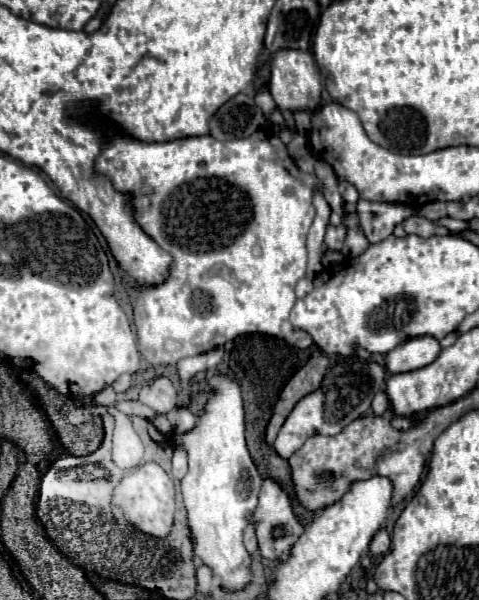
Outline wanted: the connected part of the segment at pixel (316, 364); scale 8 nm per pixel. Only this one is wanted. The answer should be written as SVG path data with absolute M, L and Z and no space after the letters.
M317 352L317 354L313 354L313 356L309 358L309 362L285 384L285 388L283 388L283 392L279 394L279 400L277 400L277 404L275 404L275 408L273 408L273 416L271 416L269 424L267 424L267 430L265 430L265 434L267 434L265 440L267 440L269 446L275 442L277 432L279 432L279 428L283 426L285 418L289 416L289 412L293 410L293 406L295 406L303 396L307 396L307 394L311 394L311 392L315 392L315 390L319 388L323 376L325 376L325 372L327 372L327 368L329 368L327 356Z

